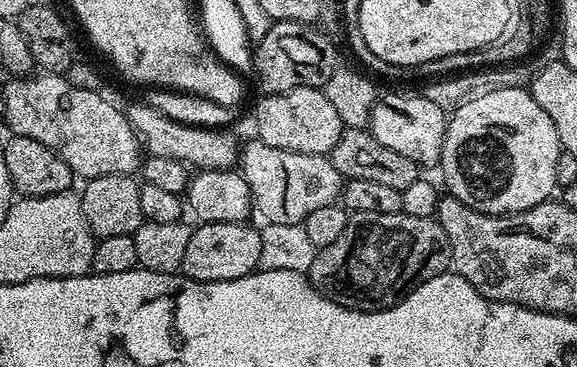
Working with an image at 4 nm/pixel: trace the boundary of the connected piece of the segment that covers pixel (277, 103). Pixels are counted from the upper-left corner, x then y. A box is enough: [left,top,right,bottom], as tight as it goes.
[255,86,344,156]

